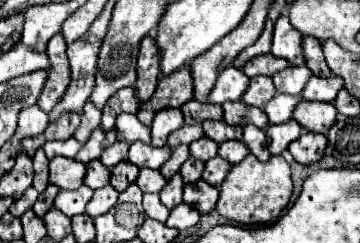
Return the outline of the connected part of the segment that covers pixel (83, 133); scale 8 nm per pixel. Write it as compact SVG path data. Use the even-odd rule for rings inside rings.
M88 101L84 105L84 113L82 113L82 121L78 125L78 129L74 131L74 139L78 139L80 143L86 143L90 133L100 125L100 117L102 117L102 111L98 107L94 107L92 101Z

